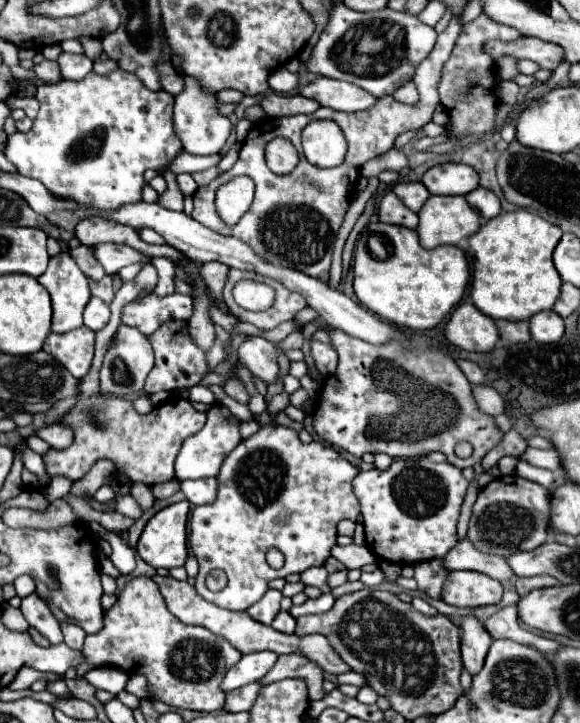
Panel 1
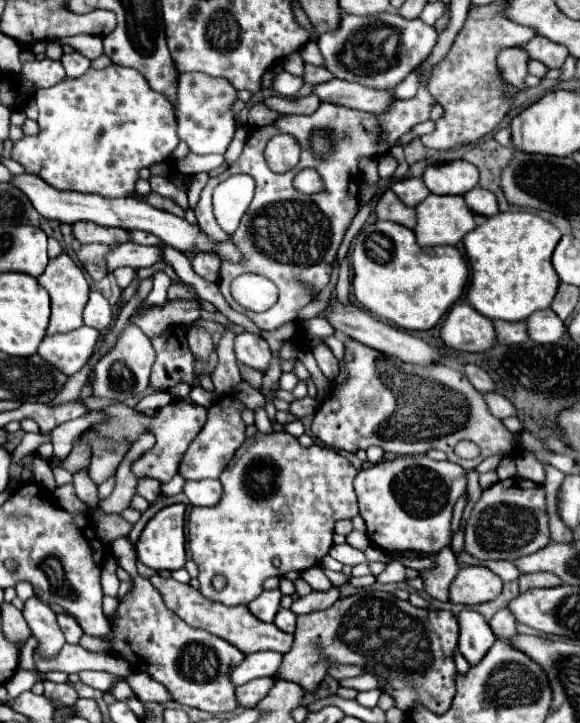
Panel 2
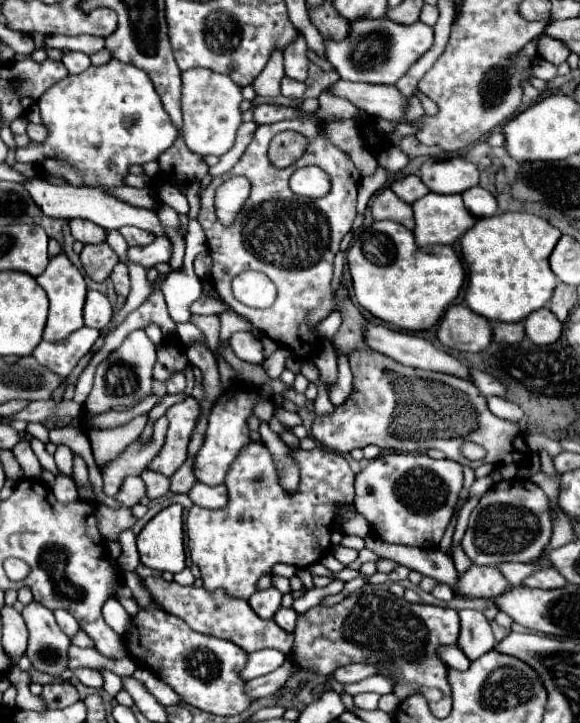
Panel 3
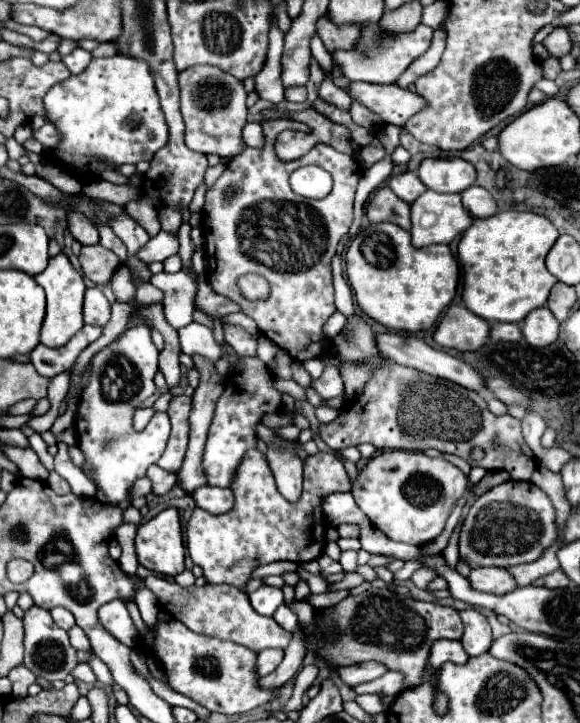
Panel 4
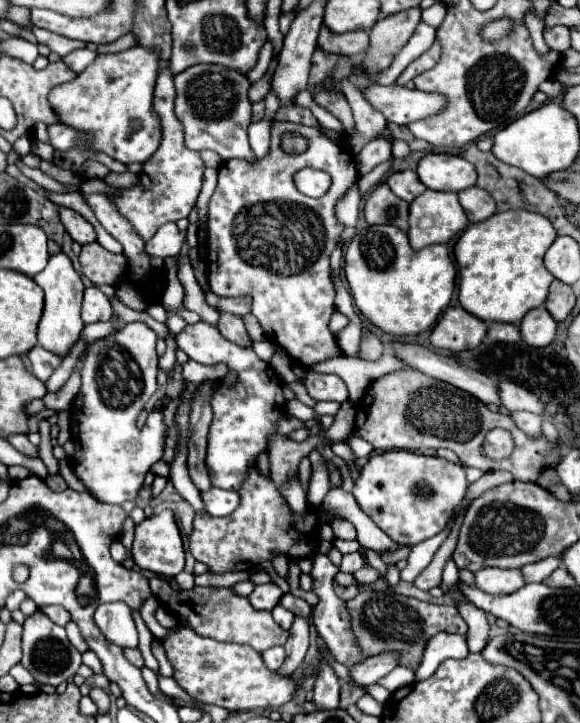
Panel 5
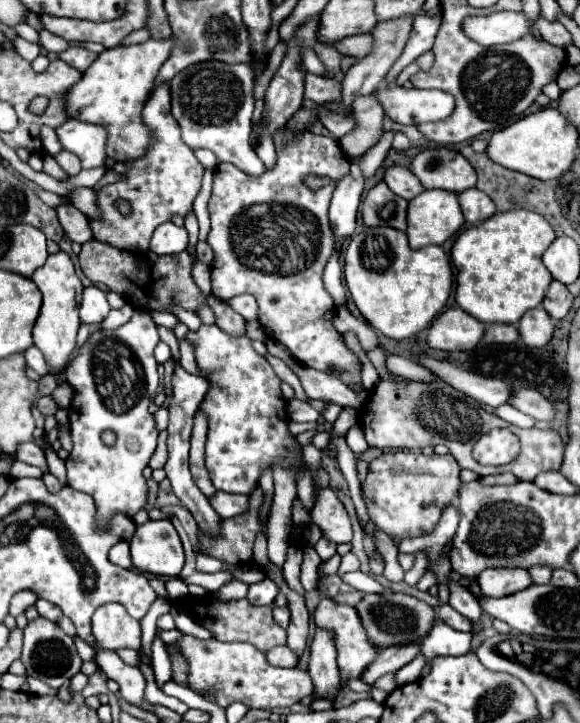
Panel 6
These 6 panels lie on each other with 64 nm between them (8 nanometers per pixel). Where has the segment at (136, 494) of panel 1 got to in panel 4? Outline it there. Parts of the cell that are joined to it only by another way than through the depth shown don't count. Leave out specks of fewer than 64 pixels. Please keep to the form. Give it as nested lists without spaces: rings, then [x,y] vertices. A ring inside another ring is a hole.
[[[156,464],[152,468],[148,468],[146,476],[152,480],[152,494],[162,496],[166,492],[172,490],[172,486],[176,484],[176,474],[172,472],[164,472],[162,468],[158,468]]]

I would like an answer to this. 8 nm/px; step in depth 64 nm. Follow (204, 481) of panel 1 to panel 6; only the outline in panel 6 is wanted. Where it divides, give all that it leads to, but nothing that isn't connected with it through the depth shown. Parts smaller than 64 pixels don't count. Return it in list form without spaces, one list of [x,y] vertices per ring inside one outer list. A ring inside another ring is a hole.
[[[216,492],[216,496],[210,496],[208,500],[220,518],[232,518],[248,510],[248,496]]]

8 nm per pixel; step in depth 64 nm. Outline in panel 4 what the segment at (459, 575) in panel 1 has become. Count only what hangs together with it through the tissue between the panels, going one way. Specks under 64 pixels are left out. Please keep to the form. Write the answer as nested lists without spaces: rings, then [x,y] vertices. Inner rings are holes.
[[[474,568],[468,574],[468,582],[474,590],[488,594],[506,594],[516,588],[514,578],[500,568]]]

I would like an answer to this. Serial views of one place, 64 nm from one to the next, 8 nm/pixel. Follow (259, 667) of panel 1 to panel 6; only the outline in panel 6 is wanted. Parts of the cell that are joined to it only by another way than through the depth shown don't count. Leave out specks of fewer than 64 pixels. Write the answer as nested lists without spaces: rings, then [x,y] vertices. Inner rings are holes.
[[[276,646],[276,648],[268,650],[266,656],[268,656],[268,662],[272,666],[280,666],[280,668],[294,668],[294,666],[298,666],[298,660],[296,660],[298,656],[286,646]]]

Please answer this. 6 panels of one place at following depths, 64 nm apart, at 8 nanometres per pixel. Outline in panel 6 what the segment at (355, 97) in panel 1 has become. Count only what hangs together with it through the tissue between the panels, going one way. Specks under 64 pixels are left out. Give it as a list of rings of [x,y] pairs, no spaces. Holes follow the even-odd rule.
[[[404,86],[378,90],[378,102],[384,108],[384,114],[400,124],[444,120],[452,114],[454,108],[454,98],[448,92]]]

